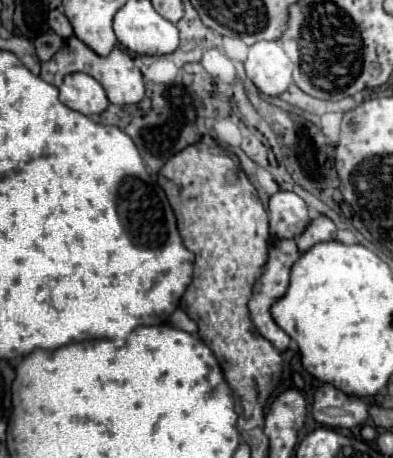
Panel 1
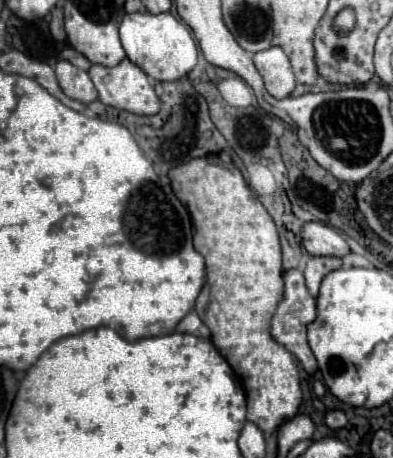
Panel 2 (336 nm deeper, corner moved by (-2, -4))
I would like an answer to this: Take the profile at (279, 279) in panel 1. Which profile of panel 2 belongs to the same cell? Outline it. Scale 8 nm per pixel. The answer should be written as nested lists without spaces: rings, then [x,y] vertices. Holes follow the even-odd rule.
[[[287,270],[283,278],[285,278],[285,298],[277,306],[277,312],[273,316],[271,334],[279,344],[283,344],[291,354],[297,356],[297,360],[301,362],[301,366],[305,368],[307,374],[315,374],[317,372],[317,360],[315,360],[315,356],[309,348],[309,342],[307,342],[307,324],[311,324],[317,316],[315,298],[305,288],[305,278],[303,278],[301,270]]]

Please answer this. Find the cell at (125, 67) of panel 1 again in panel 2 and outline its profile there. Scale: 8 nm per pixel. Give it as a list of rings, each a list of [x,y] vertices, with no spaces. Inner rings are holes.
[[[127,58],[121,60],[121,64],[113,66],[113,68],[107,68],[107,66],[99,66],[99,64],[93,64],[89,68],[89,78],[93,80],[97,92],[99,92],[99,100],[107,106],[113,106],[113,108],[119,108],[119,110],[127,110],[127,112],[133,112],[137,116],[151,116],[151,114],[157,114],[159,112],[159,98],[149,82],[149,76],[137,68],[135,64],[131,64]]]

